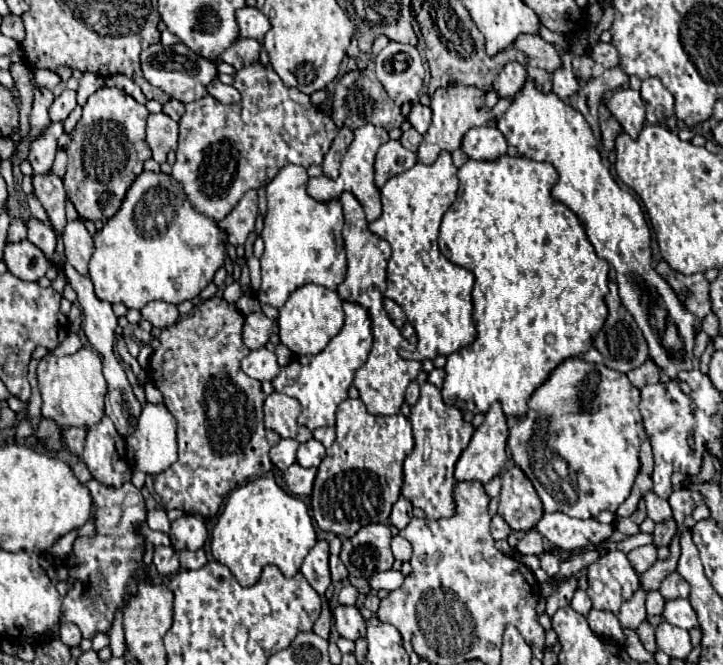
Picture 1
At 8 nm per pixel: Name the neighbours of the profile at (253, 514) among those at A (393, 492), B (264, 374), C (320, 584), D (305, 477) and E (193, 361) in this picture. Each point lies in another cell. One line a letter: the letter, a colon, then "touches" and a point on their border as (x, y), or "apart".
A: touches (310, 513)
B: apart
C: touches (307, 554)
D: touches (293, 495)
E: touches (245, 483)

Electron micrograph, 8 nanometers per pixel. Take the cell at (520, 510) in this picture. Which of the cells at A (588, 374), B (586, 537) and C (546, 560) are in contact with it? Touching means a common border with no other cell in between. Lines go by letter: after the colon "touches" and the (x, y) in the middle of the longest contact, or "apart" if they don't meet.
A: touches (531, 484)
B: touches (537, 521)
C: apart

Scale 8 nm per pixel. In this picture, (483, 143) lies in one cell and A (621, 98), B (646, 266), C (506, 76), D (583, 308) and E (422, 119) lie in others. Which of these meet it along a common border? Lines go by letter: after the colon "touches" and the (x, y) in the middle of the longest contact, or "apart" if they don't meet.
A: apart
B: touches (503, 136)
C: apart
D: touches (488, 160)
E: apart

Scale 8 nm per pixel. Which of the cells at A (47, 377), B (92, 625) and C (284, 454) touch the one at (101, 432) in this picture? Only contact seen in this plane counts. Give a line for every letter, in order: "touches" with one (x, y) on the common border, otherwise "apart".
A: touches (96, 422)
B: touches (108, 484)
C: apart

